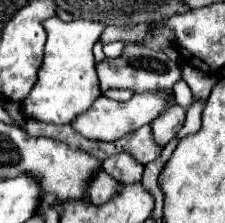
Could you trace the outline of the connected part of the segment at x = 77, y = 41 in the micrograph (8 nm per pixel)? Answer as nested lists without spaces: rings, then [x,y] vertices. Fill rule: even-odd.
[[[52,16],[42,22],[48,40],[44,50],[44,64],[38,70],[38,82],[30,90],[28,98],[22,102],[22,112],[26,118],[50,124],[72,124],[80,114],[84,114],[90,104],[102,94],[96,78],[92,46],[104,30],[104,24],[72,20],[62,22]]]

